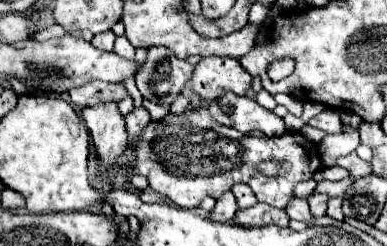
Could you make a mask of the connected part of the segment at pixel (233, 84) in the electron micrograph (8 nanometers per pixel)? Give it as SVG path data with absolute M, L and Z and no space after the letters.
M202 58L192 74L192 90L204 100L214 102L226 92L248 96L252 88L252 76L242 70L242 64L234 58Z

